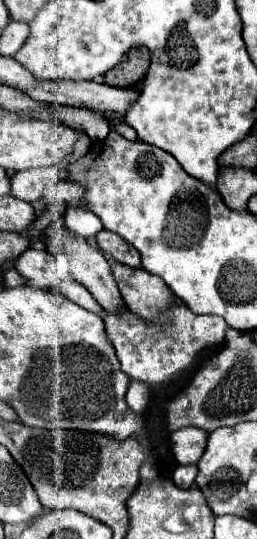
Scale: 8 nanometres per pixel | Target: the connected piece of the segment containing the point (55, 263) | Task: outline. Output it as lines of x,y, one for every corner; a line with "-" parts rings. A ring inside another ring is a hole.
28,248
18,260
16,270
26,278
28,286
34,288
58,288
64,280
70,278
68,258
62,252
46,252

